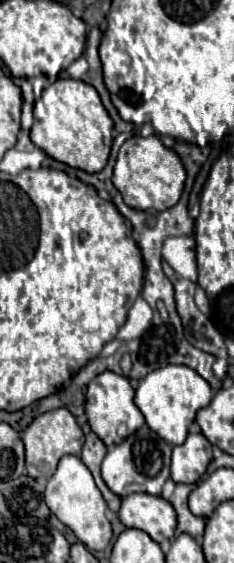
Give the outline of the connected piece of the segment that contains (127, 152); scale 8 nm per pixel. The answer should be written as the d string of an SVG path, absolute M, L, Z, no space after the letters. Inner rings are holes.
M132 136L126 140L118 152L118 160L114 166L112 182L120 190L124 202L136 210L166 210L174 206L182 194L186 180L186 172L182 160L176 152L168 150L158 136Z

